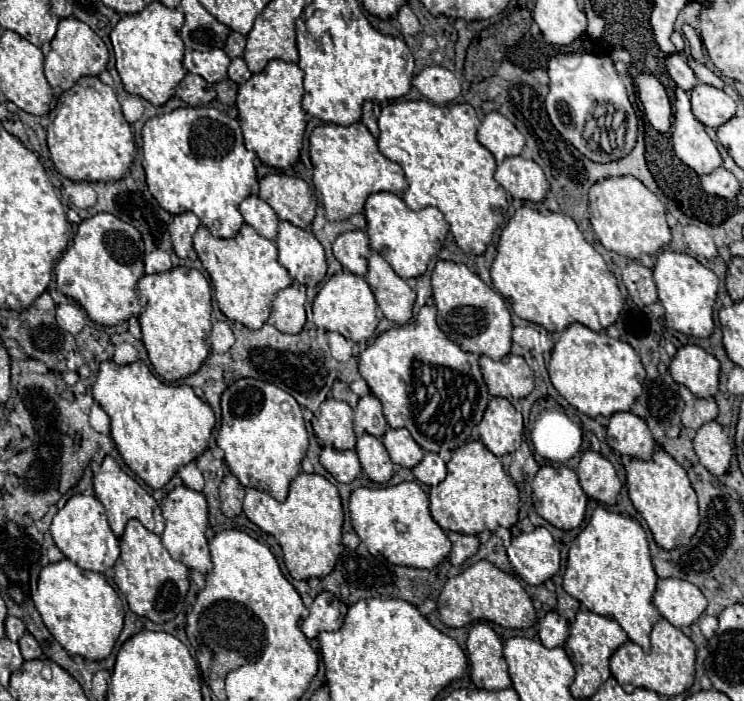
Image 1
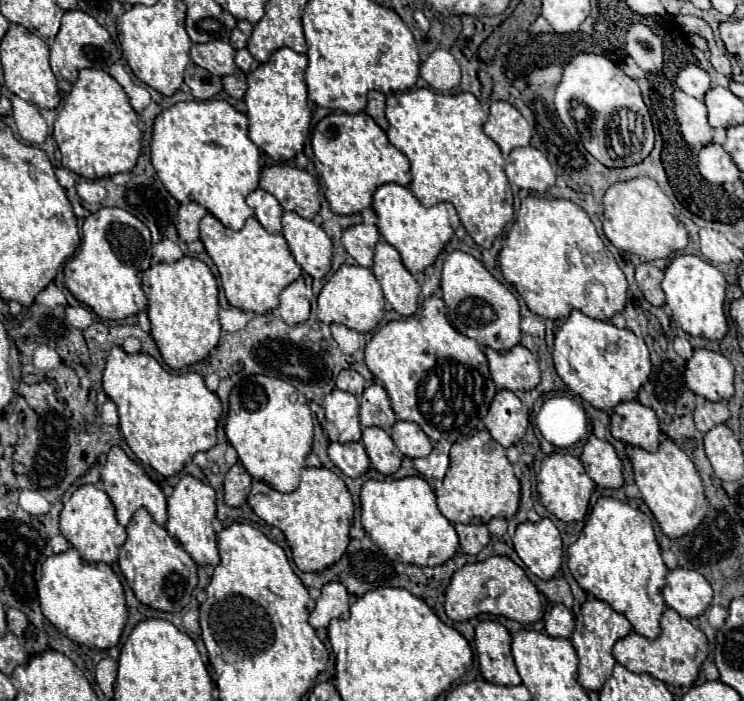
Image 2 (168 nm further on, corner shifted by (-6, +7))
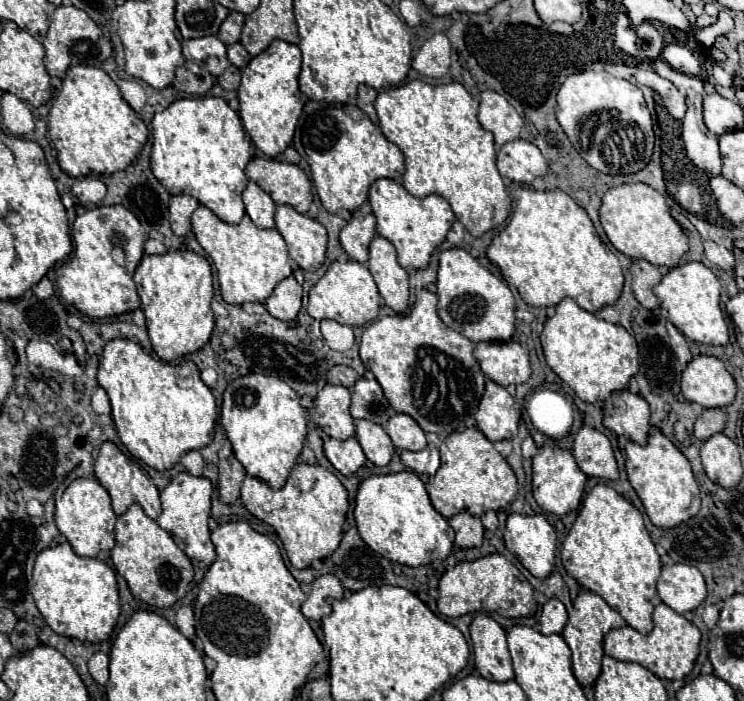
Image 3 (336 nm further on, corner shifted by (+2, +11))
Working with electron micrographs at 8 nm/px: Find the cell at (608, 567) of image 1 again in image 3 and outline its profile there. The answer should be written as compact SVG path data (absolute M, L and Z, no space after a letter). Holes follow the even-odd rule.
M596 485L586 495L578 519L562 545L560 557L568 575L572 575L582 587L600 595L630 627L640 633L652 631L652 611L660 603L656 581L662 563L644 527L642 513L630 501L606 485Z

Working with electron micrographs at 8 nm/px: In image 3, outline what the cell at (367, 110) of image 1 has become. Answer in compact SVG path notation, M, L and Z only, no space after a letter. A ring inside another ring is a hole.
M358 85L358 99L356 99L356 105L370 117L372 123L378 123L378 115L376 115L376 109L374 109L374 101L376 101L376 89L368 87L368 85Z

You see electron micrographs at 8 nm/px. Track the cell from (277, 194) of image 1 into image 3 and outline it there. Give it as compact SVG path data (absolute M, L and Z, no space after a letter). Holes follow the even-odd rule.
M254 157L246 167L246 175L262 187L276 205L292 205L298 213L308 213L313 200L312 183L298 165Z

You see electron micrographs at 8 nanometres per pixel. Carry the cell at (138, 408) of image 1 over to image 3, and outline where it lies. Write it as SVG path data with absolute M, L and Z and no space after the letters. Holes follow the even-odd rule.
M112 339L104 345L100 357L98 383L110 397L112 419L120 441L132 457L142 459L156 471L166 471L174 467L184 453L212 443L216 401L192 361L164 365L144 353L138 343Z

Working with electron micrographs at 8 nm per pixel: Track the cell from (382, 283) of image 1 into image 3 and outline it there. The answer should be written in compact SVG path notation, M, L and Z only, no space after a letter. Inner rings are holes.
M376 235L370 243L370 259L366 263L372 273L384 303L396 313L404 313L408 309L408 273L396 261L394 245Z

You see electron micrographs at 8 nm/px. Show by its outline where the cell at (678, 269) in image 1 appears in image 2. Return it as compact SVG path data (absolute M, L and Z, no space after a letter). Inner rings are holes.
M676 255L664 271L662 291L666 305L672 309L674 321L692 337L704 337L710 341L722 341L728 333L728 321L724 315L724 289L726 281L722 273L694 255Z

